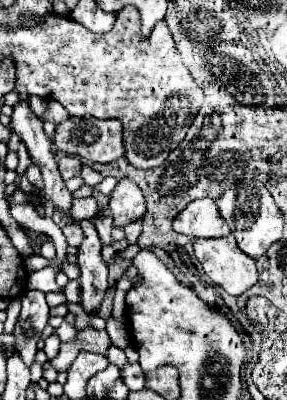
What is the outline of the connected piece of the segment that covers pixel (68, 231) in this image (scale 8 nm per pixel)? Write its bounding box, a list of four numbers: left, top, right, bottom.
[62,225,82,247]

